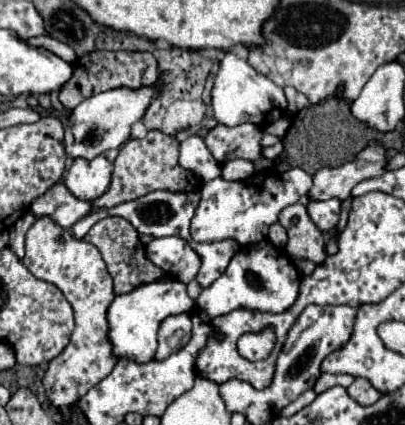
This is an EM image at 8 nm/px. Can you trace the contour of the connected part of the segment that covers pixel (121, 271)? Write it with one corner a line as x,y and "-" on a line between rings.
103,219
99,223
95,223
89,233
85,235
85,241
95,245
101,255
103,261
107,263
107,269
113,277
115,283
115,293
123,295
123,293
131,293
133,289
147,285
147,283
155,283
165,279
169,273
159,269
157,265
153,265
147,255
145,255
145,245
139,241
139,233
133,229
133,225
125,219

